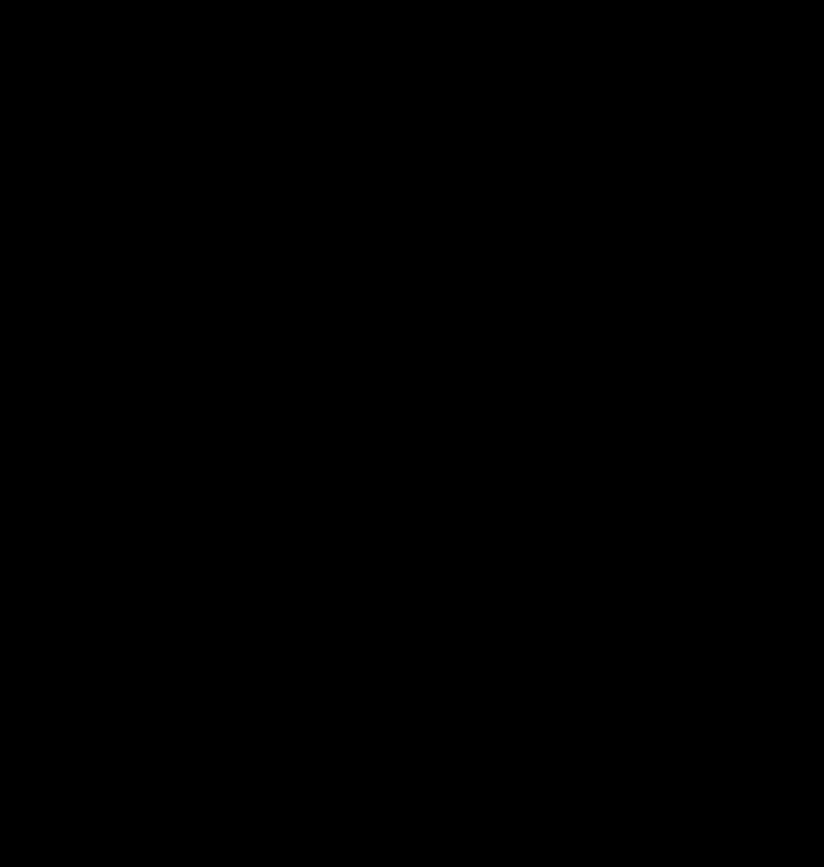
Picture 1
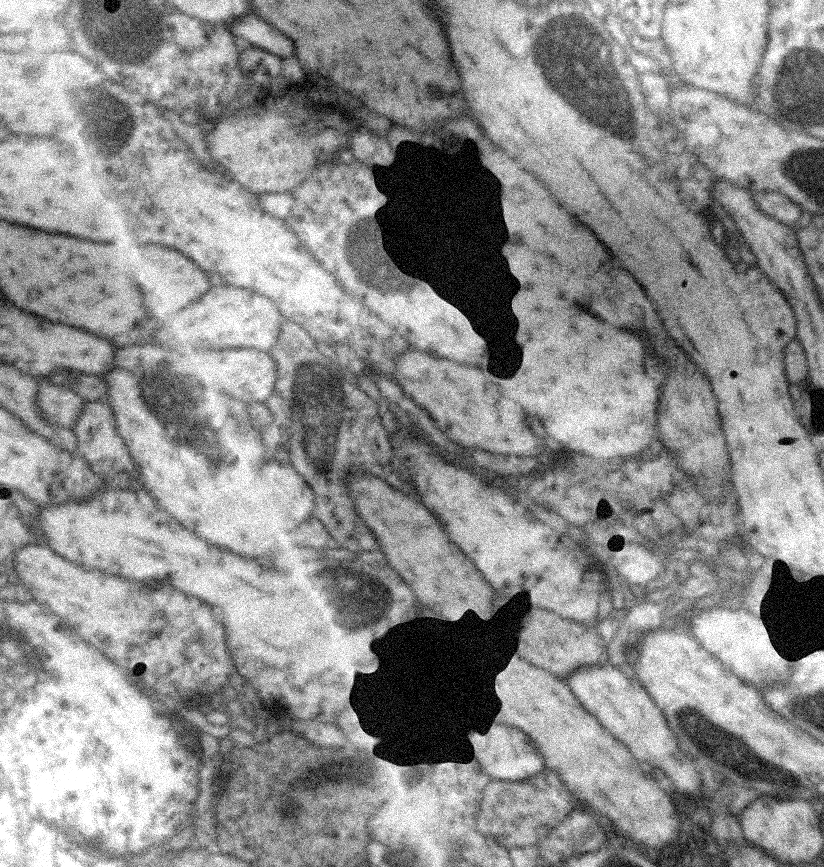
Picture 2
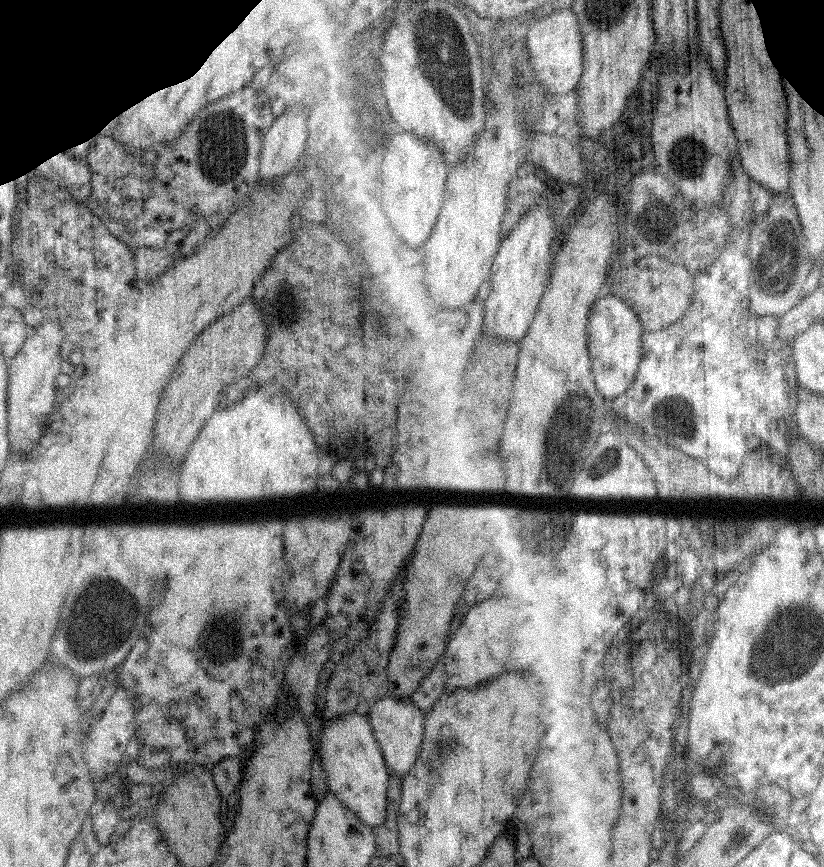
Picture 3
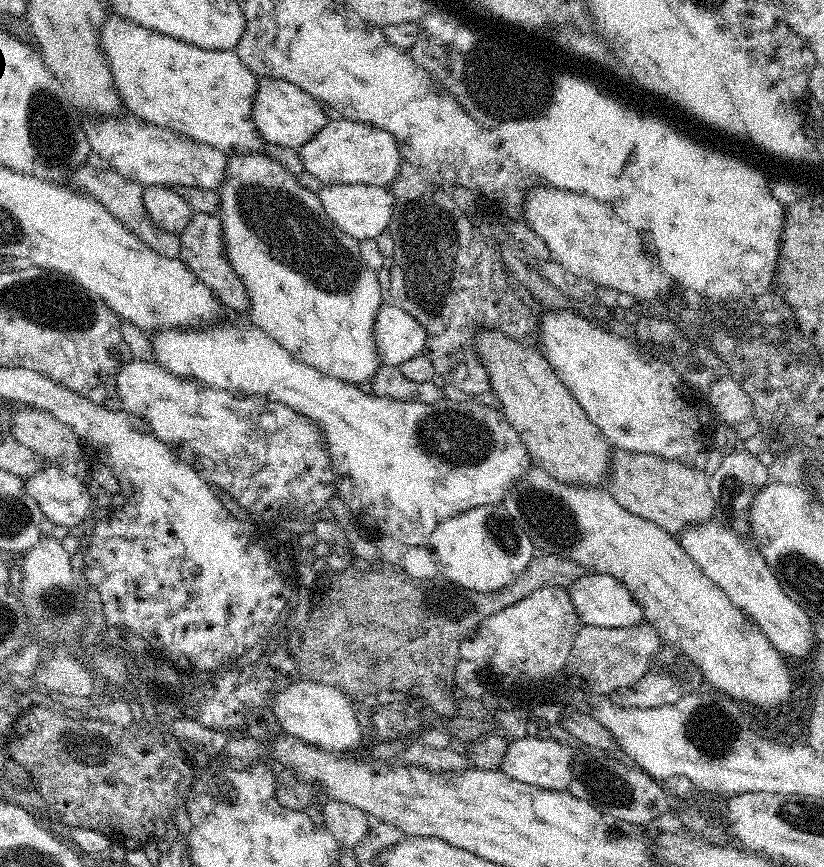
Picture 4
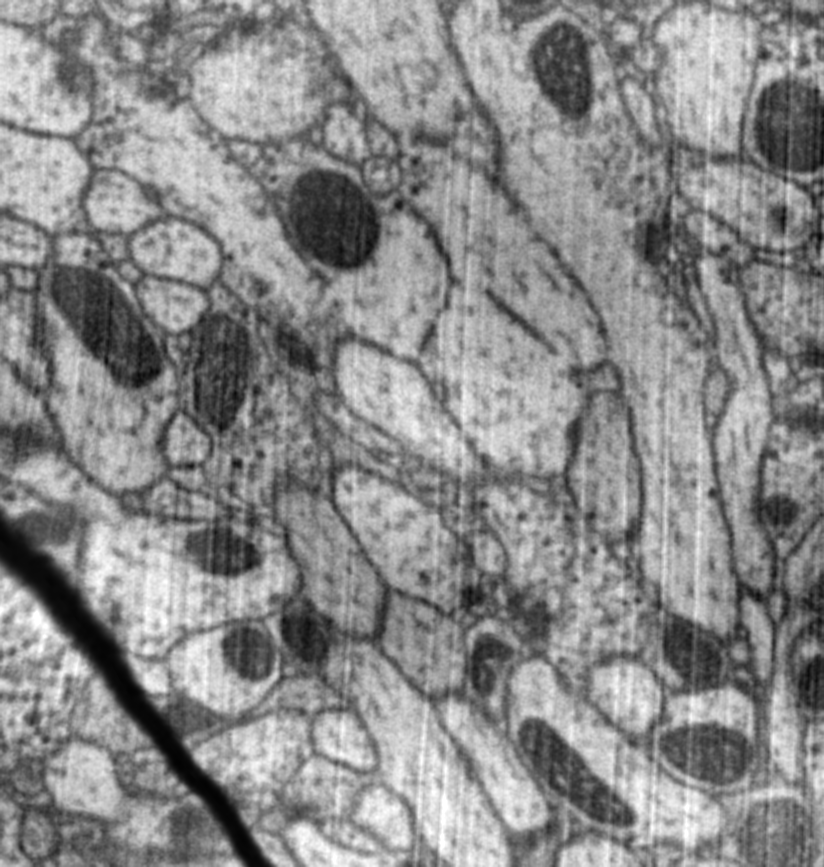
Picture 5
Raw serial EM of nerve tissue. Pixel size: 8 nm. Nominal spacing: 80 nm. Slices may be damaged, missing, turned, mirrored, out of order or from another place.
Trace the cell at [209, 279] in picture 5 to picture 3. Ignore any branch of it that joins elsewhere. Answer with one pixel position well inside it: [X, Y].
[357, 774]

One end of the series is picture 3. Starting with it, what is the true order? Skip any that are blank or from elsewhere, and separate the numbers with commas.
3, 2, 4, 5

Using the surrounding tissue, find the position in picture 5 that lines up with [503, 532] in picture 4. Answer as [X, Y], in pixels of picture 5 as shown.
[250, 648]

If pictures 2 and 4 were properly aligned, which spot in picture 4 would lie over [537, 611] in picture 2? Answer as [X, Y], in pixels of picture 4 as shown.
[638, 455]

